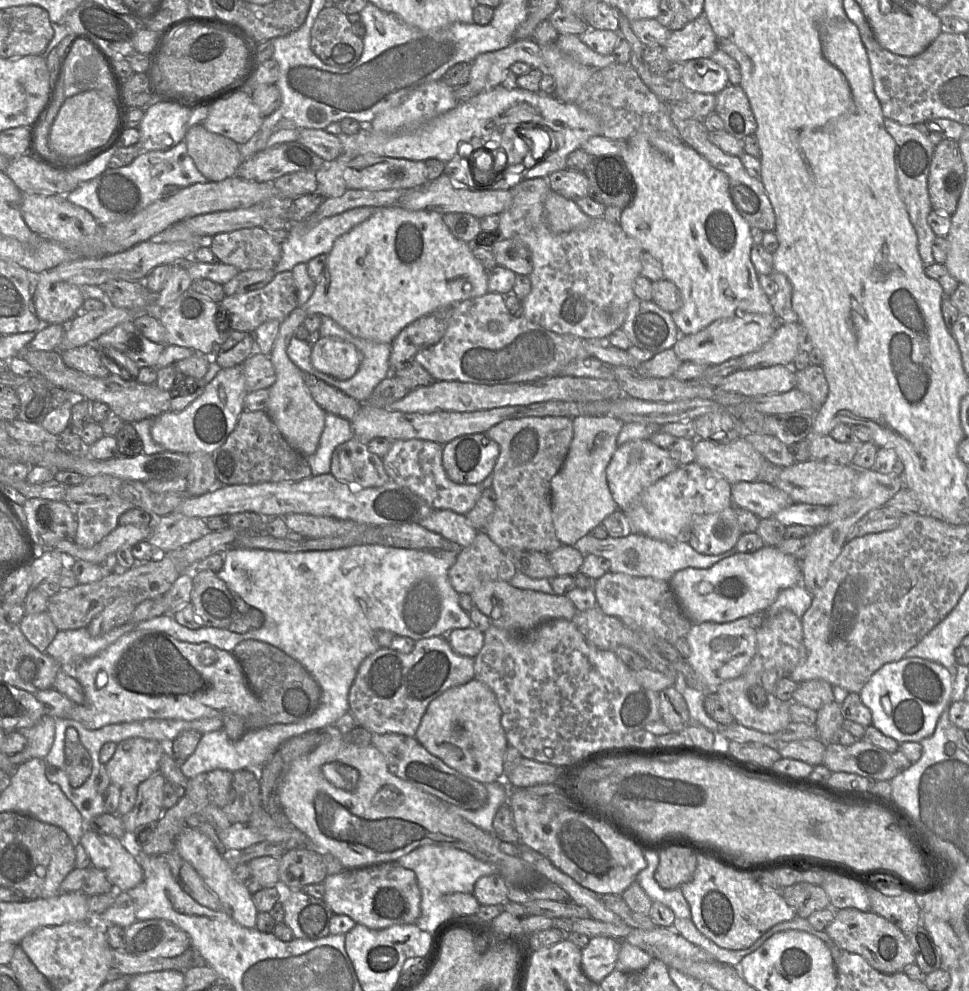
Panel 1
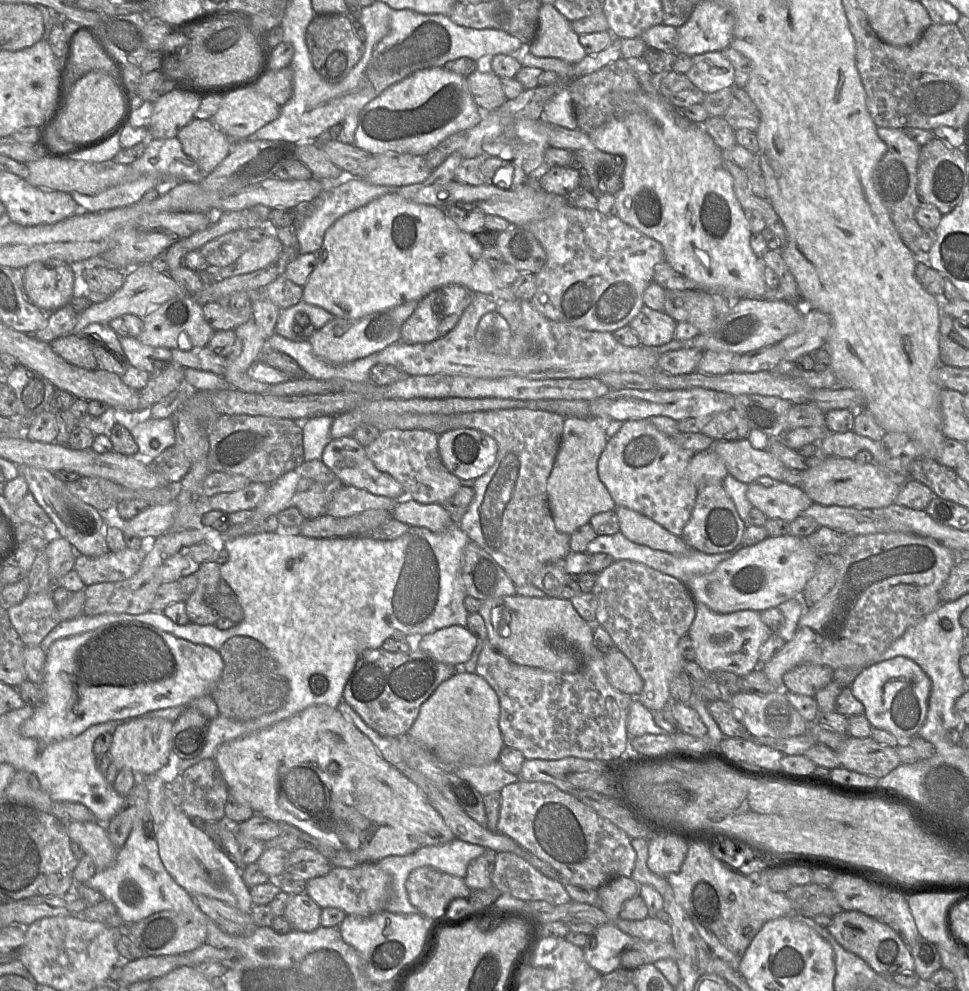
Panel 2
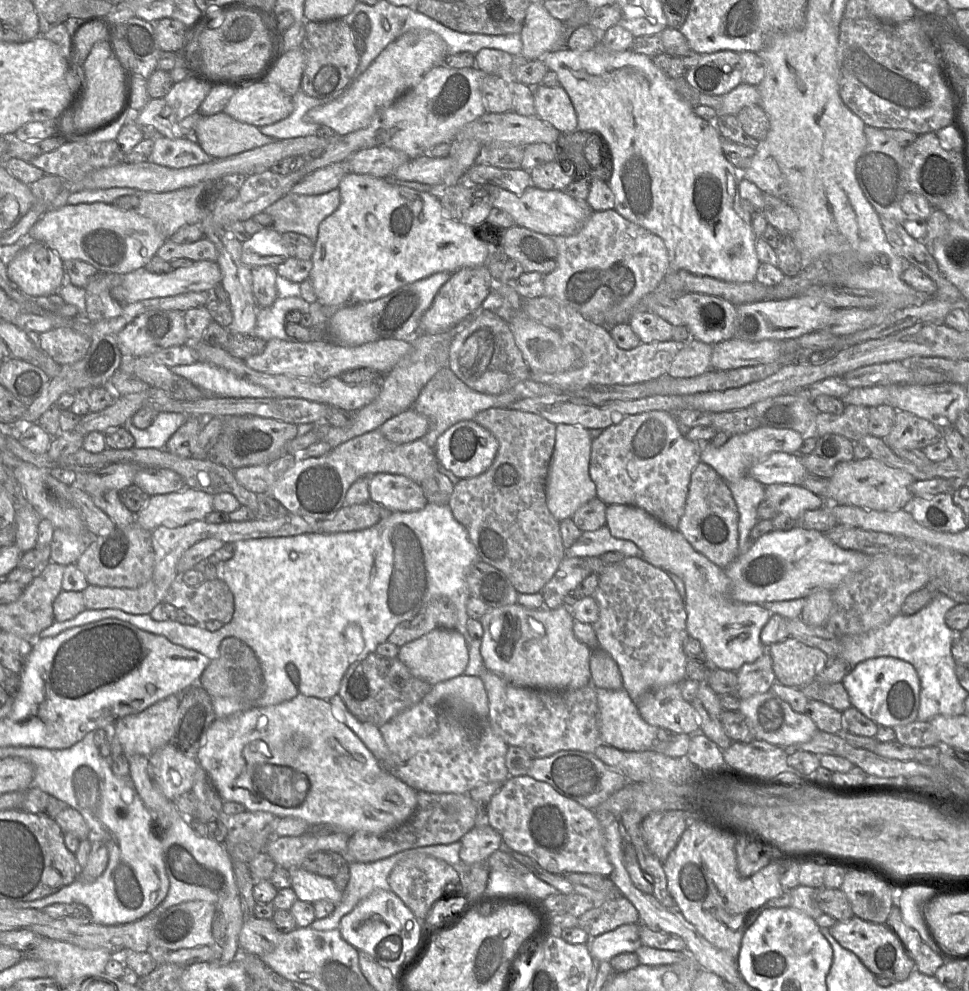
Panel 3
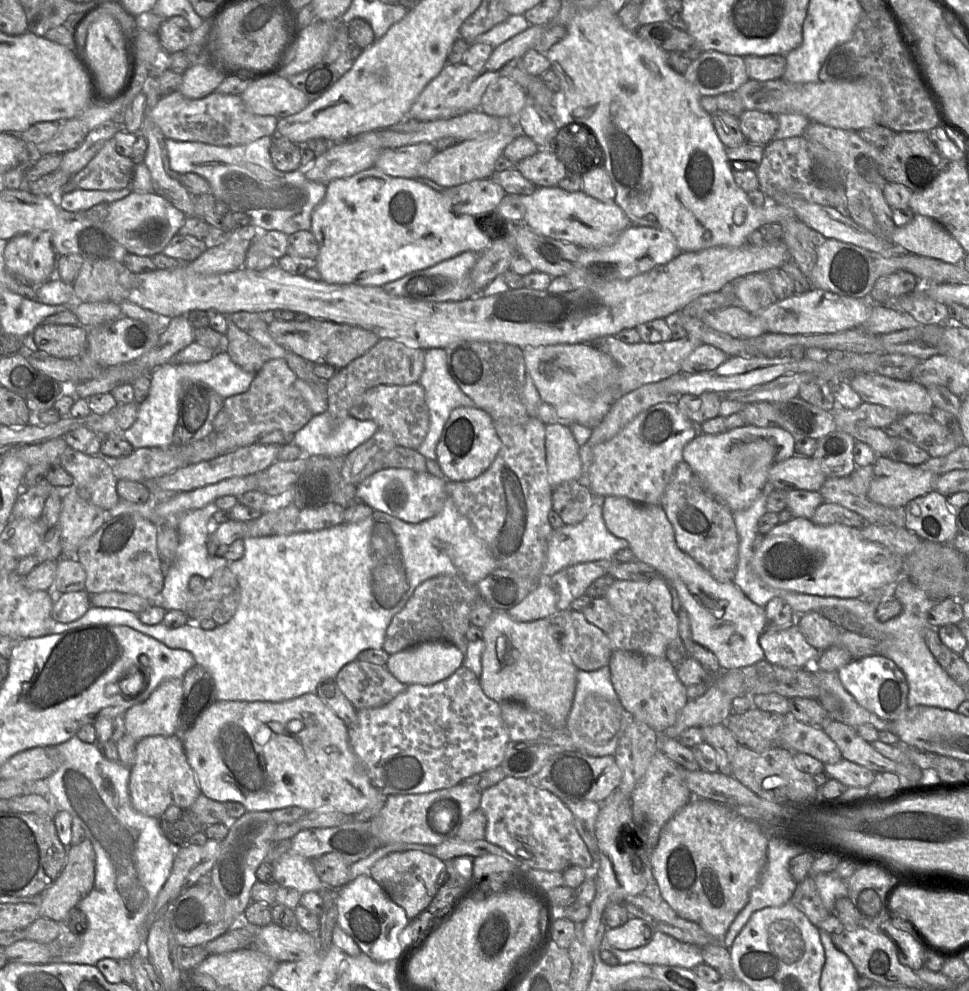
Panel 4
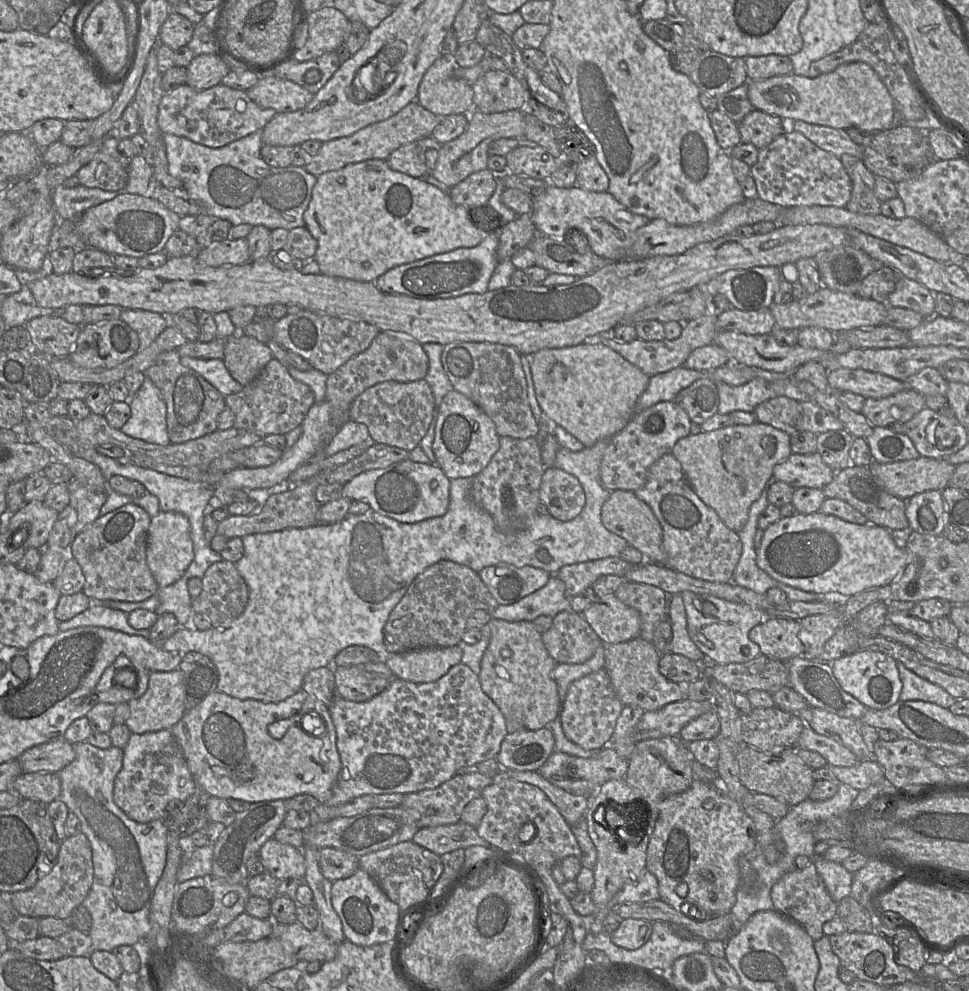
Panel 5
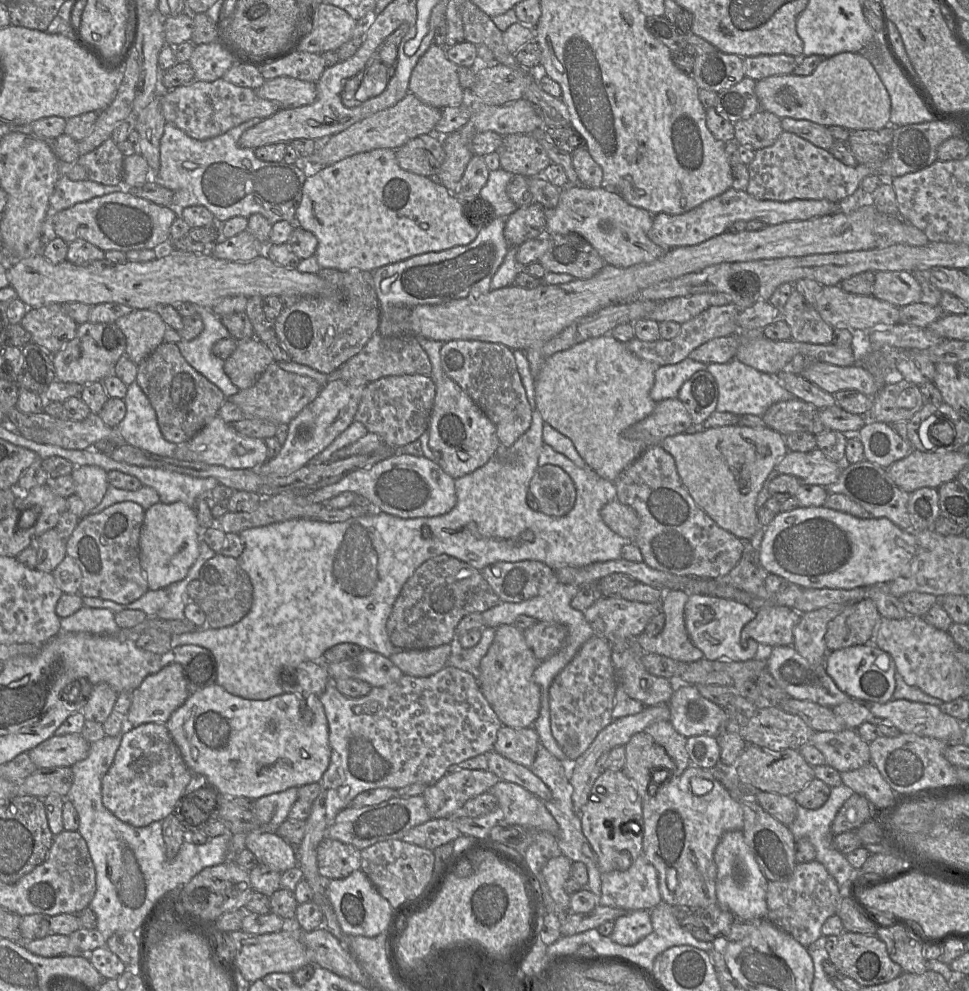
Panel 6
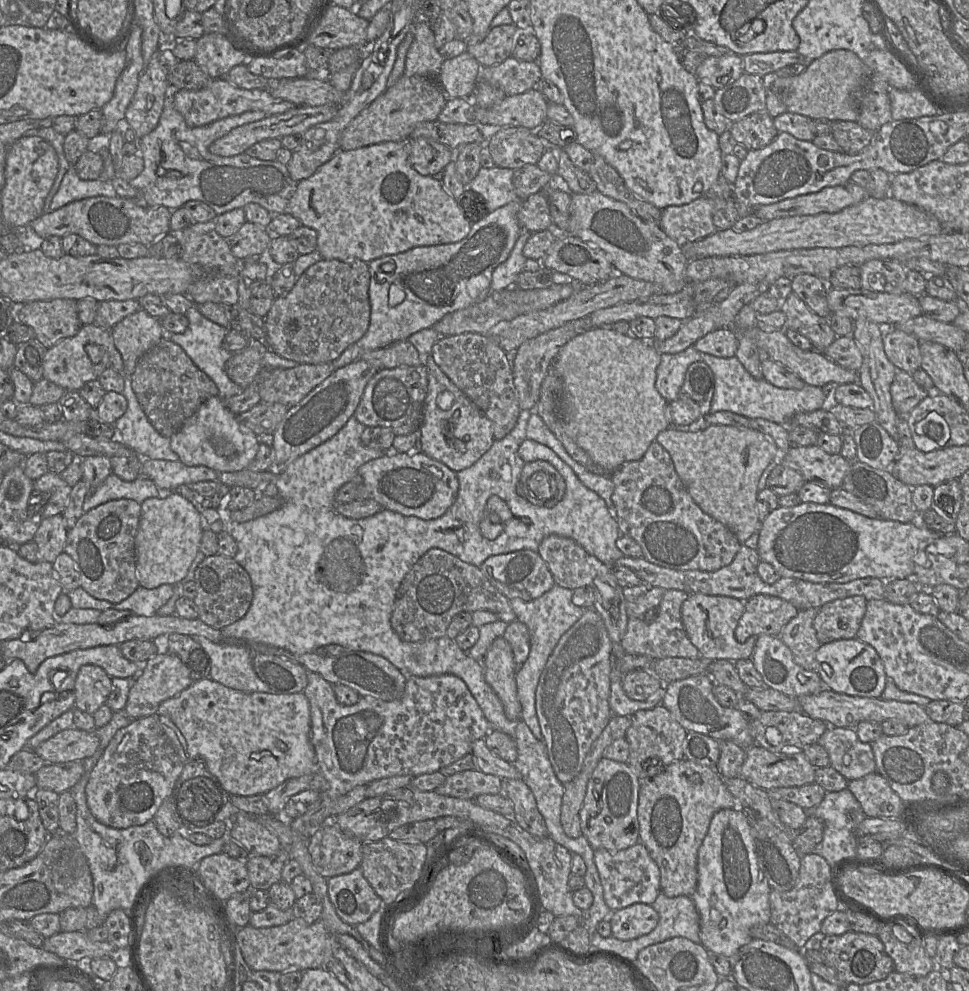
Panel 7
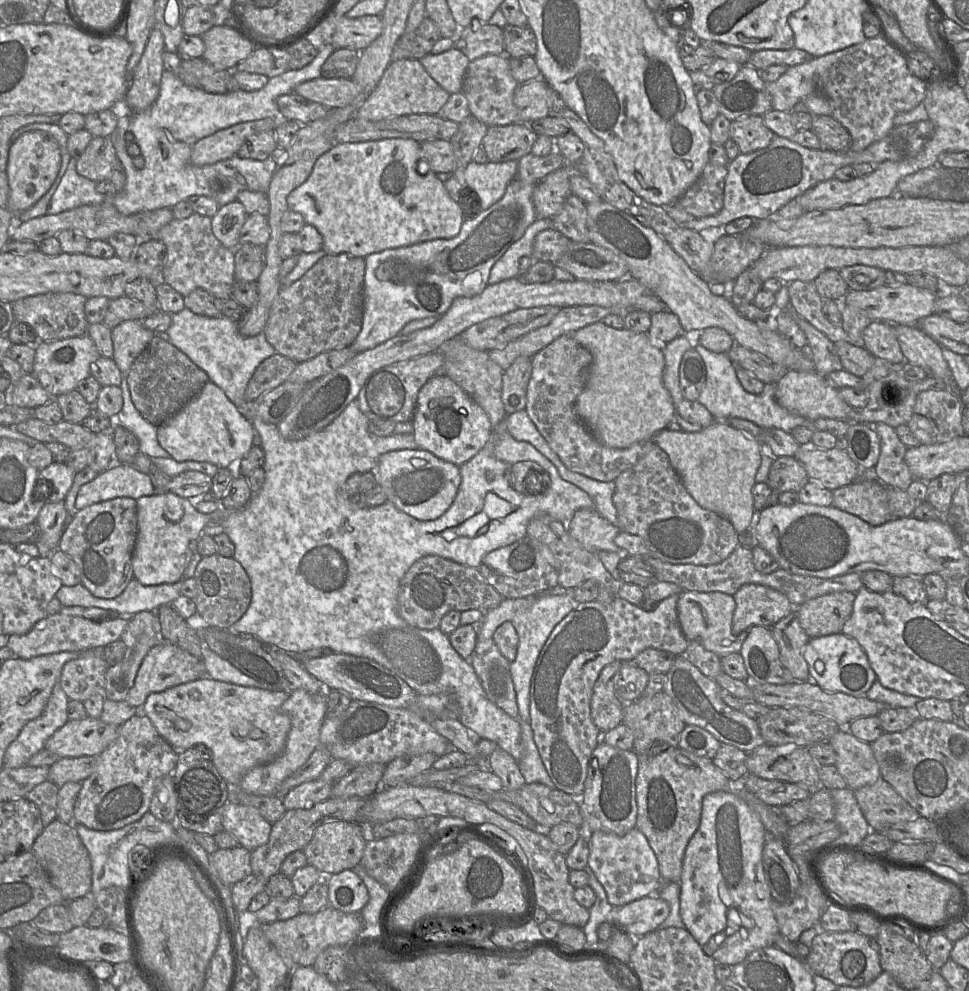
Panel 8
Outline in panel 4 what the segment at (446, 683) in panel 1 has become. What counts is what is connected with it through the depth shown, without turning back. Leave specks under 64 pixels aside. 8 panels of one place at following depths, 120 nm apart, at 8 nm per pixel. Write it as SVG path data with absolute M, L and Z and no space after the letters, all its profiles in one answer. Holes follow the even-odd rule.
M357 659L341 668L335 682L356 710L382 707L407 687L385 666Z

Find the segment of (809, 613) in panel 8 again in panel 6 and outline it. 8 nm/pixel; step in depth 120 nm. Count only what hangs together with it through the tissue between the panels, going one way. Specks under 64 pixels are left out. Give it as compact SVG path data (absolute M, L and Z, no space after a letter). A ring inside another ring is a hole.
M872 600L850 603L827 625L824 637L827 653L855 645L873 644L880 618Z

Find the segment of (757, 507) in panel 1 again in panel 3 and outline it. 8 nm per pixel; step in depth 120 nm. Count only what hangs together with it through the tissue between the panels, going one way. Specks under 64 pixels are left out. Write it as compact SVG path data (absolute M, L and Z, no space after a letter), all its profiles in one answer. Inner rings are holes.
M772 484L765 486L764 500L777 511L797 521L807 510L826 504L825 499L800 485Z

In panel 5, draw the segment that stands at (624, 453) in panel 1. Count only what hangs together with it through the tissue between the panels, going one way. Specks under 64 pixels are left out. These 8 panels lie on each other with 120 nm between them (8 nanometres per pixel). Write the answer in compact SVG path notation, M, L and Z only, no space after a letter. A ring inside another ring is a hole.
M674 400L662 401L638 412L628 425L609 441L600 467L602 485L610 492L636 492L645 485L650 467L661 456L671 453L680 438L690 435L690 423L688 414Z

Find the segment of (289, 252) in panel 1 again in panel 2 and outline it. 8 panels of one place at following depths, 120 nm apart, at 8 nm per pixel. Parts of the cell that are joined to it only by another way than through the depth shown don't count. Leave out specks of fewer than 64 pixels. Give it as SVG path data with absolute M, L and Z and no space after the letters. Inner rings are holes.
M349 178L344 184L322 194L320 198L299 204L293 208L295 222L292 226L298 240L298 254L317 253L322 247L326 231L339 218L385 194L396 193L399 188L395 186L375 186L363 179Z

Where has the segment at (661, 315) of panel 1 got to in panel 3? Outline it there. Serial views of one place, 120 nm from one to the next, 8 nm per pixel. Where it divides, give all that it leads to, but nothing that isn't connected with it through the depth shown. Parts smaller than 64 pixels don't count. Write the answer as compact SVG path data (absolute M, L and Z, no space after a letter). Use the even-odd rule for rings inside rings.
M644 308L637 309L630 317L628 324L642 343L672 339L673 325Z

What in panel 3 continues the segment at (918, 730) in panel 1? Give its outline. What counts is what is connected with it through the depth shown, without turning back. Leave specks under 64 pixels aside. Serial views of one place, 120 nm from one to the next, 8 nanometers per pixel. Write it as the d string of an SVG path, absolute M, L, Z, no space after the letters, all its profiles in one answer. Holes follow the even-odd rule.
M895 657L867 659L852 667L841 682L851 705L879 726L894 727L917 720L920 681L915 668Z

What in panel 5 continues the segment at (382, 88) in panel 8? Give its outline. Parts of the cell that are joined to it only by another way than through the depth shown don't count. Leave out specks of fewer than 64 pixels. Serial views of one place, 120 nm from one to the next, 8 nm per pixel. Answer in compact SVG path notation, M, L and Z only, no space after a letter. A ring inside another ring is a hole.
M416 100L410 102L390 118L370 124L354 134L322 143L319 152L312 156L305 170L316 177L323 173L343 168L348 164L370 159L386 160L399 147L431 136L440 117L422 107Z

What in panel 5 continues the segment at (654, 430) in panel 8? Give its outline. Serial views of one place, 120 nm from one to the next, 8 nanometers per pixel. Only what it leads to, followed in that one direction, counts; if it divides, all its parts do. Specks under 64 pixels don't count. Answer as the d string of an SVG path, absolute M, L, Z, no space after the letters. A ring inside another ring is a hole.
M598 341L542 349L530 355L536 396L546 417L576 437L585 447L611 440L637 414L640 396L650 377L619 353Z

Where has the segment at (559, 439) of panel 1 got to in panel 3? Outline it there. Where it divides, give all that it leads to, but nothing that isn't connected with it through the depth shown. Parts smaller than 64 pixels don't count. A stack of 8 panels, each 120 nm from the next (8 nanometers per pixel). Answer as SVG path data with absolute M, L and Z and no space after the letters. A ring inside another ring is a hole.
M410 408L385 421L378 430L389 441L405 444L423 439L429 428L427 417ZM502 408L484 410L472 420L494 435L499 449L486 472L461 479L454 485L449 506L455 519L466 528L481 560L502 571L518 593L539 593L565 558L560 521L554 518L546 501L546 480L555 447L556 425L537 414Z

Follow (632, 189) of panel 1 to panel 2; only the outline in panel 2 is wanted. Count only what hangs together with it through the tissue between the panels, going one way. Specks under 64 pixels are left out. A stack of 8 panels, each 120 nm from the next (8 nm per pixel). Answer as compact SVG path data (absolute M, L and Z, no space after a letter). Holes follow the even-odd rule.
M597 148L593 150L576 150L572 152L573 167L579 172L580 186L588 190L597 198L605 195L616 195L623 187L624 159L618 155L603 152Z

